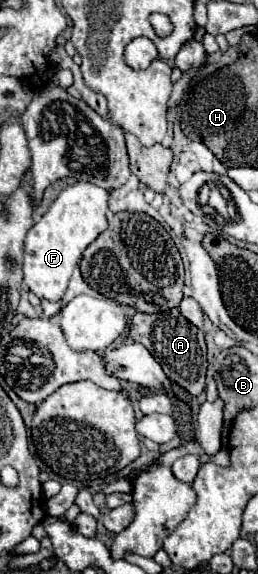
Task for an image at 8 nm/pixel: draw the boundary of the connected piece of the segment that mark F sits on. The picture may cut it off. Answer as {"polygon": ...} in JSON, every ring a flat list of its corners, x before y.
{"polygon":[[77,181,65,187,53,201,49,211,35,223,25,237,25,257,23,257,23,283,39,299,61,301,73,269,79,265,83,251,97,239,99,233,107,229,107,199,109,191]]}

